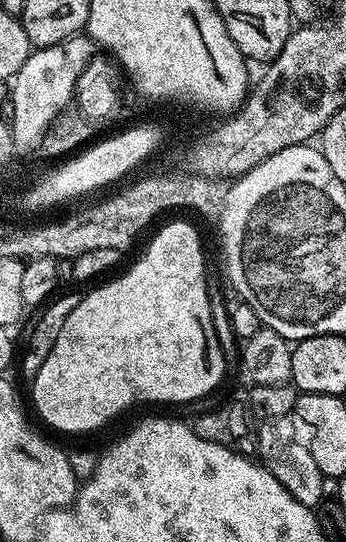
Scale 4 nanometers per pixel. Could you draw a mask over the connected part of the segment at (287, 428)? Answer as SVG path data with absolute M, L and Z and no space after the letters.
M296 413L287 417L266 419L257 427L257 450L260 462L303 505L316 508L322 502L321 490L327 486L319 465L315 465L315 457L311 457L309 448L309 426L303 417Z

